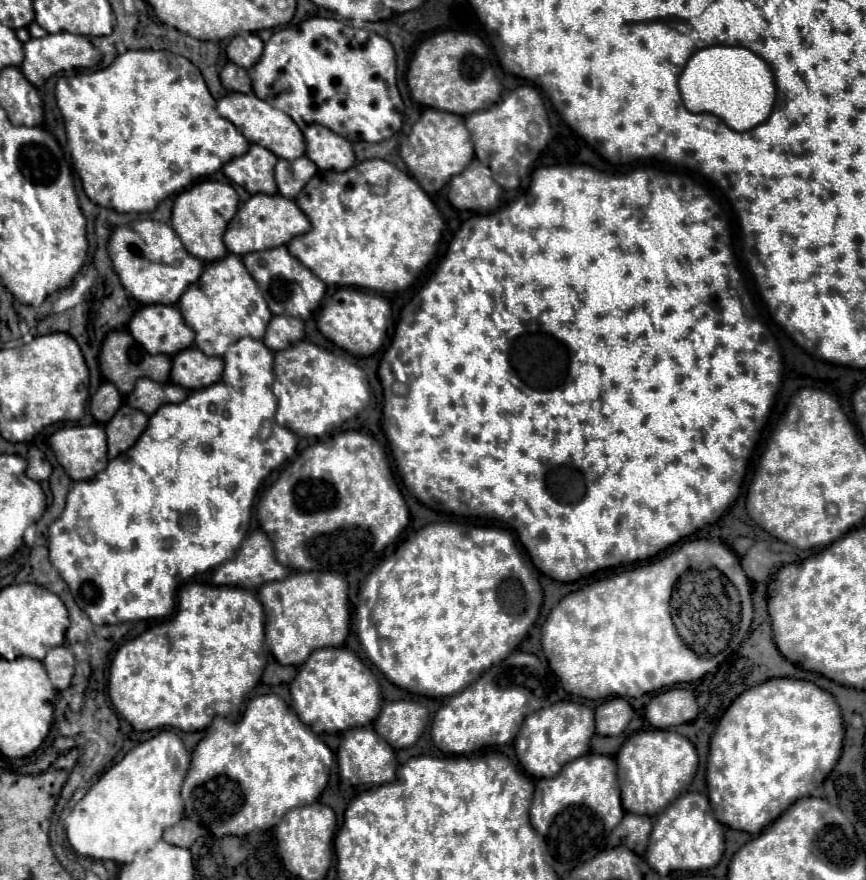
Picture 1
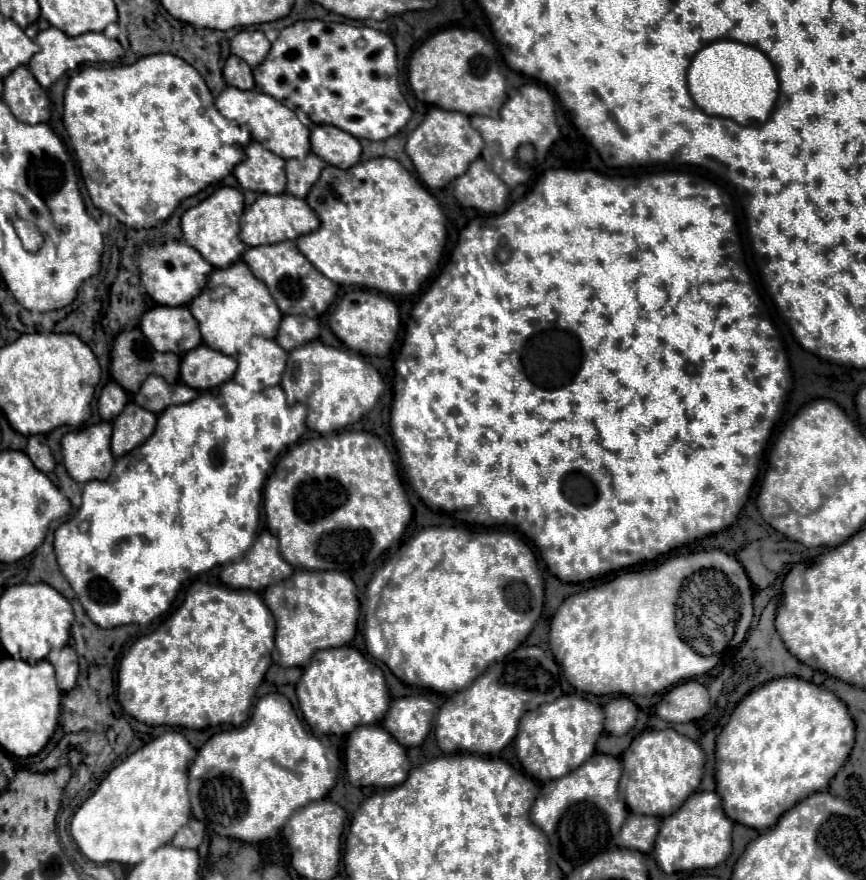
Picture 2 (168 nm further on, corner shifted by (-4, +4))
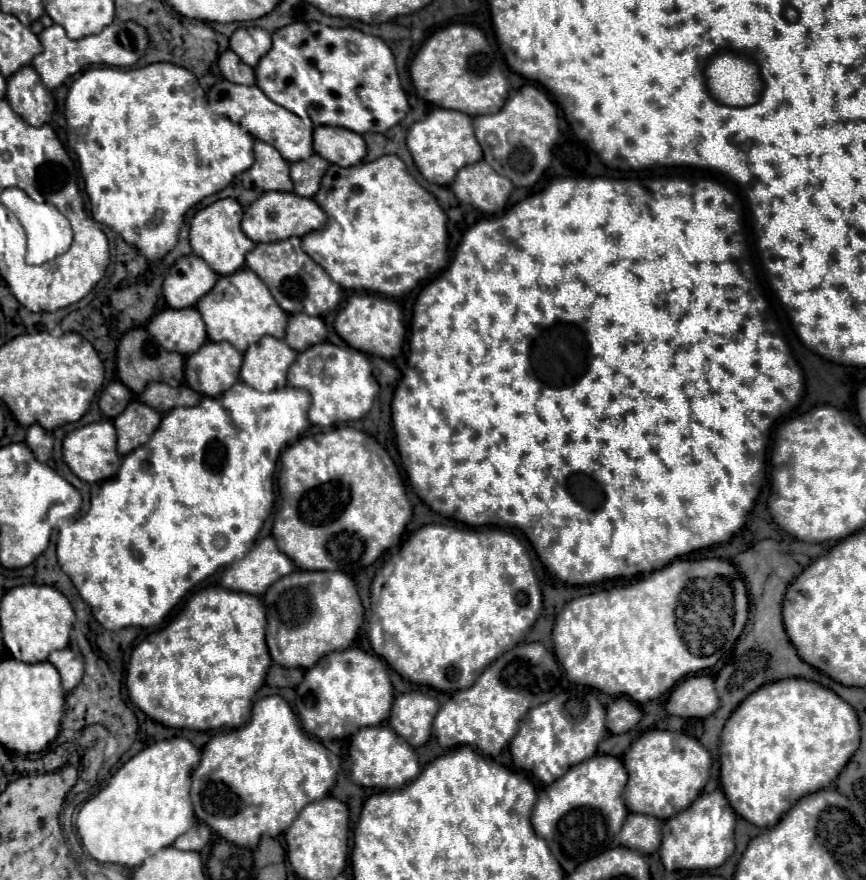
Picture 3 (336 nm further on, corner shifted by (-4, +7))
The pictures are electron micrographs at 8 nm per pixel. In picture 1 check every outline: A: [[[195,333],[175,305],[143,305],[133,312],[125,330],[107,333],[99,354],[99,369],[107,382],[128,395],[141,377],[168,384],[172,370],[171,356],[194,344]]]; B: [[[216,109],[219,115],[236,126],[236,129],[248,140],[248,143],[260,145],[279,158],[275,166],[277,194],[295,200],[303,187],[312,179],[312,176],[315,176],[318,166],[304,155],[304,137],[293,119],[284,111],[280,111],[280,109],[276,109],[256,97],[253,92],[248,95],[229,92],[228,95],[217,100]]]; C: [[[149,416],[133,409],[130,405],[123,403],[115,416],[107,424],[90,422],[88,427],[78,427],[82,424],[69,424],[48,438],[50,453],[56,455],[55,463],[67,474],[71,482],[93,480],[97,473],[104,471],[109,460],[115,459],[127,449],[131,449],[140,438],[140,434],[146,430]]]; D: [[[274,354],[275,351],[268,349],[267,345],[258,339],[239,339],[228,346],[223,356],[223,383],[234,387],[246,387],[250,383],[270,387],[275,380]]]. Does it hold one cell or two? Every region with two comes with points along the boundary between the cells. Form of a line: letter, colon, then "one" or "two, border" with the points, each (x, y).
A: two, border (126, 328), (149, 353), (163, 353), (170, 356)
B: two, border (303, 155), (293, 160), (279, 159)
C: two, border (103, 424), (106, 436), (106, 454), (109, 459)
D: one

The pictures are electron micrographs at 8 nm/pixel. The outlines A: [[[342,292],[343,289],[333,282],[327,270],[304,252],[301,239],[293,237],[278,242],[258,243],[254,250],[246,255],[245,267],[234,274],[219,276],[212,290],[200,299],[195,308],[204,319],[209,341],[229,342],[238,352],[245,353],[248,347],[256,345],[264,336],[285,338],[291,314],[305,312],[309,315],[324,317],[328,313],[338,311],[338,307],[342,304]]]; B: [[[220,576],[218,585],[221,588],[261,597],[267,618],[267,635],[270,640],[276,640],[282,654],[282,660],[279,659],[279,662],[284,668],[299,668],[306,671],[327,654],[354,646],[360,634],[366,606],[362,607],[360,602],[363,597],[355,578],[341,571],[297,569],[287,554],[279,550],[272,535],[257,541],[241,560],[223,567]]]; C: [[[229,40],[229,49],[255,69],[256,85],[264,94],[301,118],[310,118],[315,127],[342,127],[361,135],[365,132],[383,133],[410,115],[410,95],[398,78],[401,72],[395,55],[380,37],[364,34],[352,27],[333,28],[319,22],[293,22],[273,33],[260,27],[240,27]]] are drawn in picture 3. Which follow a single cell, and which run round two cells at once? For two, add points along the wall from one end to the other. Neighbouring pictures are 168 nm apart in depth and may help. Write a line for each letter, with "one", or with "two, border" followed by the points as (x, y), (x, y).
A: two, border (245, 267), (251, 269), (259, 277), (275, 301), (289, 314)
B: two, border (296, 568), (286, 575), (279, 577), (262, 596)
C: two, border (271, 33), (271, 46), (258, 61), (255, 68)

